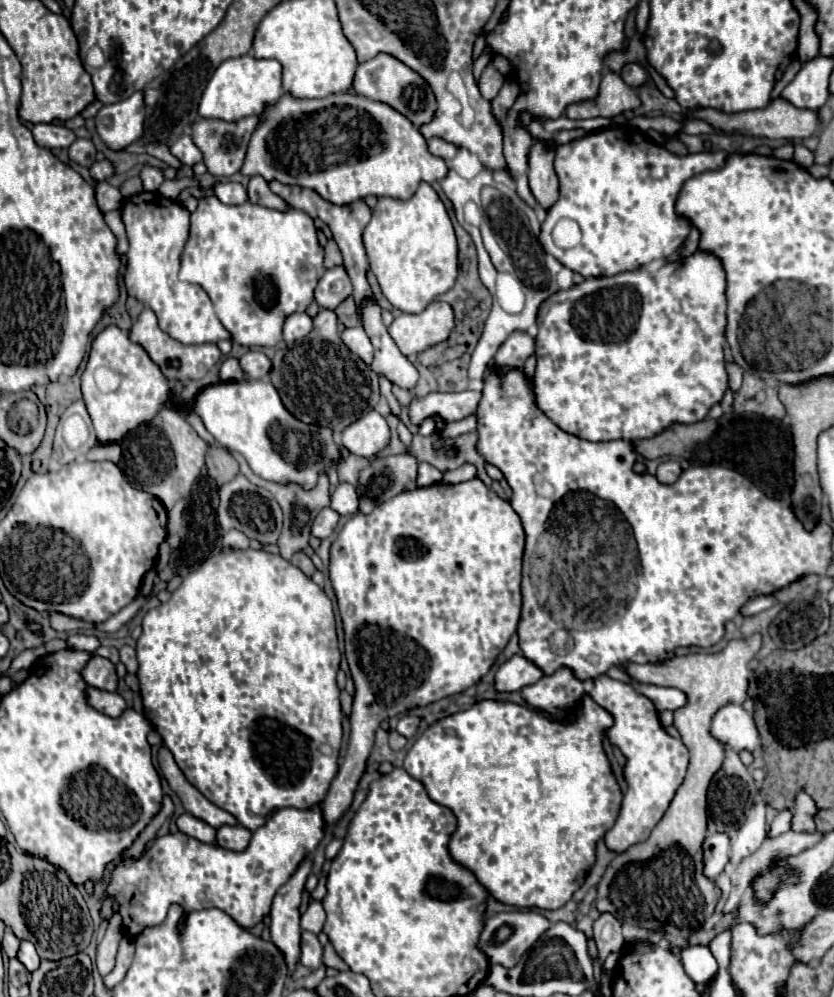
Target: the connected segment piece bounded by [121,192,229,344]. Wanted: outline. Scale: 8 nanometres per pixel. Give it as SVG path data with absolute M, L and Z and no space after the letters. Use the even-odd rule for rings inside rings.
M141 192L121 204L121 220L127 230L129 250L123 282L127 294L157 314L159 328L181 344L205 344L229 340L207 292L193 282L179 280L181 254L189 238L189 210L159 192Z

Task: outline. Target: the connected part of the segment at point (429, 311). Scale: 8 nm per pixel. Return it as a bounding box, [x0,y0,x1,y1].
[389,302,453,356]

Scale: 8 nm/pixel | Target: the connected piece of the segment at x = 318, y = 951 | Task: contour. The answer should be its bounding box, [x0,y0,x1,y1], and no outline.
[301,932,323,970]

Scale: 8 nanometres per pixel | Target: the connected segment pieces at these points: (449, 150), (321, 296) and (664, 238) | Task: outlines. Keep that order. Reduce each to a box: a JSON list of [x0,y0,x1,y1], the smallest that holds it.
[[427,138,457,160],[315,266,353,310],[541,128,727,278]]

